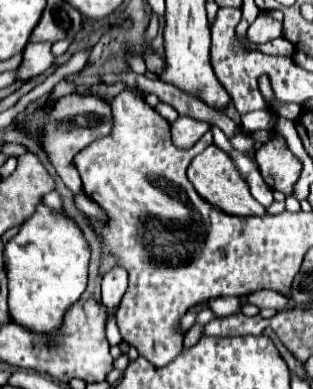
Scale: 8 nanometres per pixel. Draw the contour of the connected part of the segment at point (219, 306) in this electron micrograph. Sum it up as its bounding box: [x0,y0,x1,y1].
[209,296,241,318]

